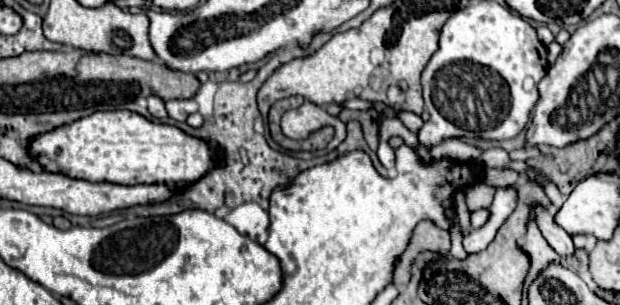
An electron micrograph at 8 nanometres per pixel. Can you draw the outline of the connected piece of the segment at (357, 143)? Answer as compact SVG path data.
M350 122L350 124L348 124L348 136L346 136L346 140L338 146L338 154L342 156L342 154L346 154L346 152L354 152L354 150L362 150L362 152L366 152L366 154L372 158L374 168L376 168L382 176L388 176L388 170L378 162L376 152L372 152L372 150L368 148L368 144L364 142L364 136L362 136L360 126L358 126L356 122Z

